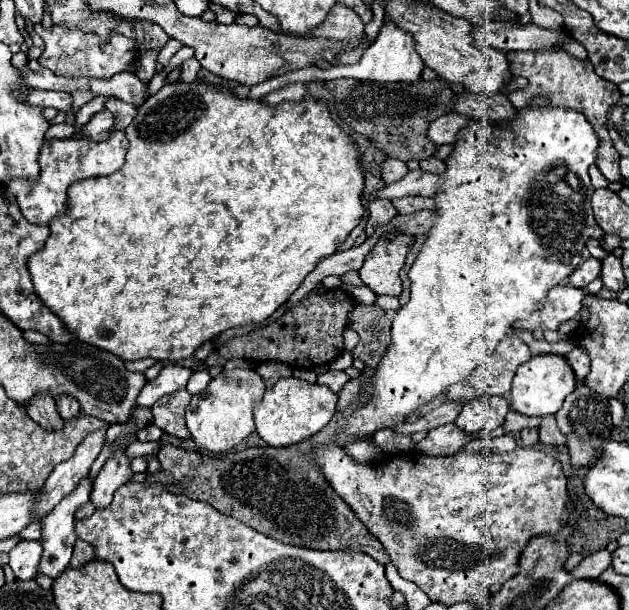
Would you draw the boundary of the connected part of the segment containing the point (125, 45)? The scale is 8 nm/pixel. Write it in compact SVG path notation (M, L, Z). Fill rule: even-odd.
M41 23L33 27L33 31L45 41L43 53L37 59L41 67L51 69L59 77L99 77L99 79L111 79L115 73L127 71L133 61L137 59L135 41L129 37L123 37L121 33L111 31L109 39L101 39L95 33L85 33L81 29L67 29L65 25L53 25L51 29L45 29Z

